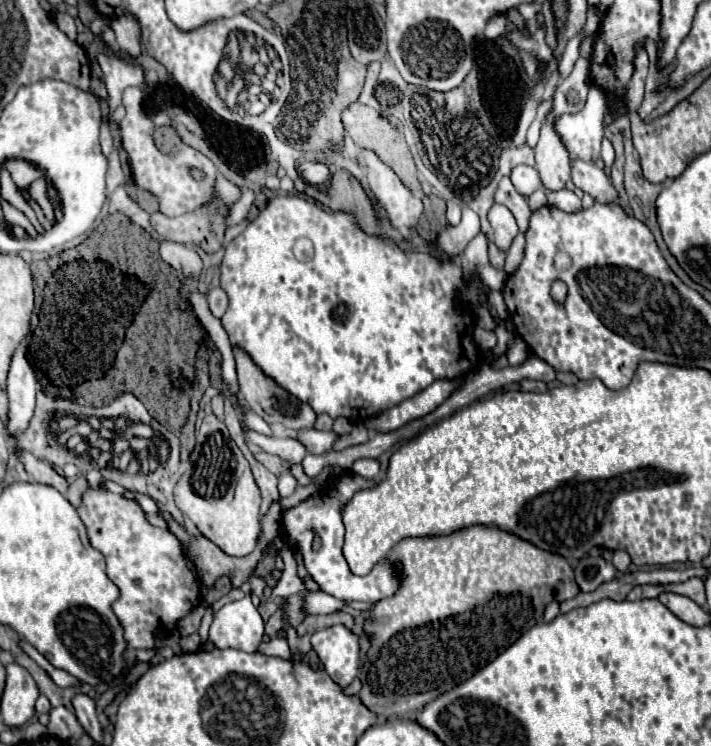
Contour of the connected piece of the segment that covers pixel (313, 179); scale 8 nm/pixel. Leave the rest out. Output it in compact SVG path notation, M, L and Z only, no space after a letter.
M317 158L301 162L297 170L299 170L301 178L303 178L307 184L317 186L317 188L325 186L325 184L331 180L331 166L325 164L323 160L317 160Z

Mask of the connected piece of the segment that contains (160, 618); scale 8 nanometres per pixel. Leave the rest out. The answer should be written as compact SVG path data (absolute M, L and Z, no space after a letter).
M103 488L87 490L83 494L83 504L77 508L77 512L79 512L79 518L83 520L83 524L87 526L91 546L105 556L107 576L121 590L119 600L113 604L113 612L123 624L125 640L127 640L129 648L155 648L155 634L171 632L175 628L175 624L185 614L189 614L189 610L193 610L199 600L199 582L197 582L191 562L183 554L179 540L169 530L149 524L145 520L143 510L135 502L131 502L123 496L117 496L109 490L103 490Z

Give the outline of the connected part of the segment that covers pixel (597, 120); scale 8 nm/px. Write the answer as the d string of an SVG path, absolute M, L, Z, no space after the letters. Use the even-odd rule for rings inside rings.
M593 86L581 112L557 116L553 128L557 136L563 140L571 162L573 160L595 162L601 158L599 152L605 134L607 110L609 104L605 92Z

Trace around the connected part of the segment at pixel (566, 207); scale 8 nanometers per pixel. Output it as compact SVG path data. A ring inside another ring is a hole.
M547 190L547 196L549 196L549 202L557 208L561 208L563 212L579 212L581 210L581 200L571 192L571 190L559 190L559 192L549 192Z

